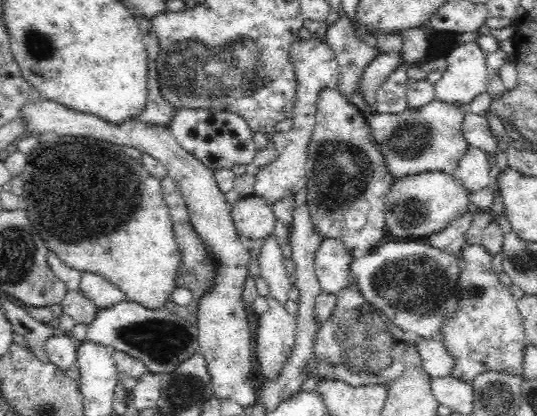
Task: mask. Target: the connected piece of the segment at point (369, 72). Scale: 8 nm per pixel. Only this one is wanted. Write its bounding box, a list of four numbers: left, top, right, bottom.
[357,52,404,115]

